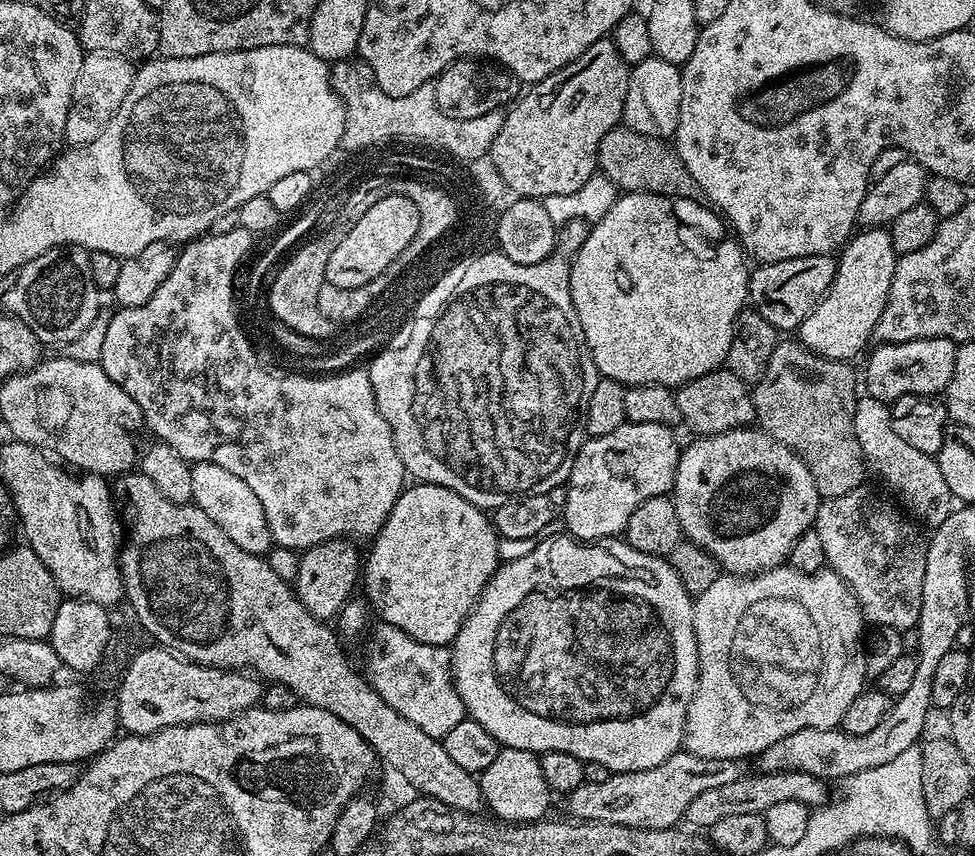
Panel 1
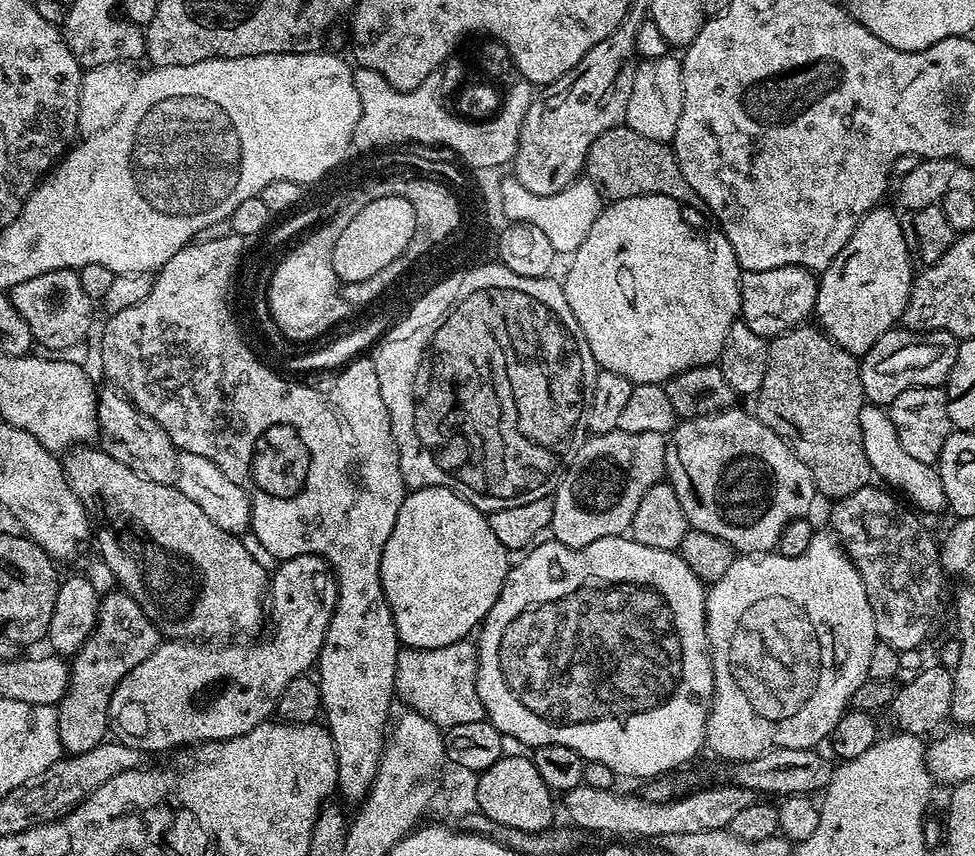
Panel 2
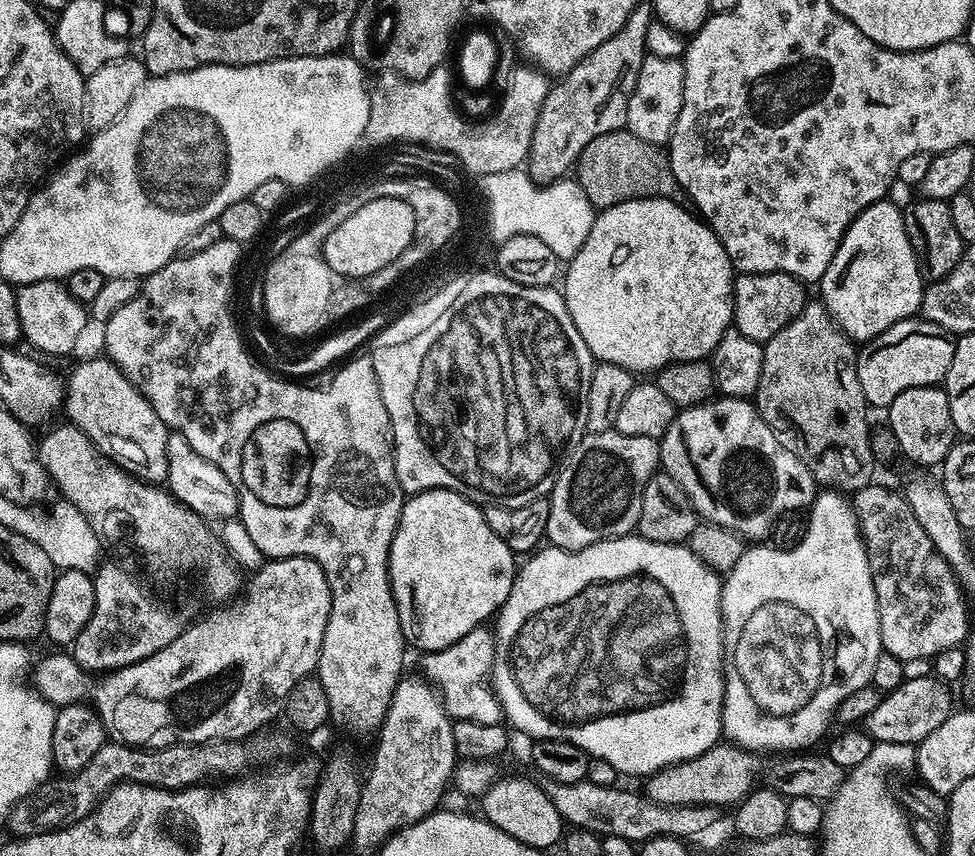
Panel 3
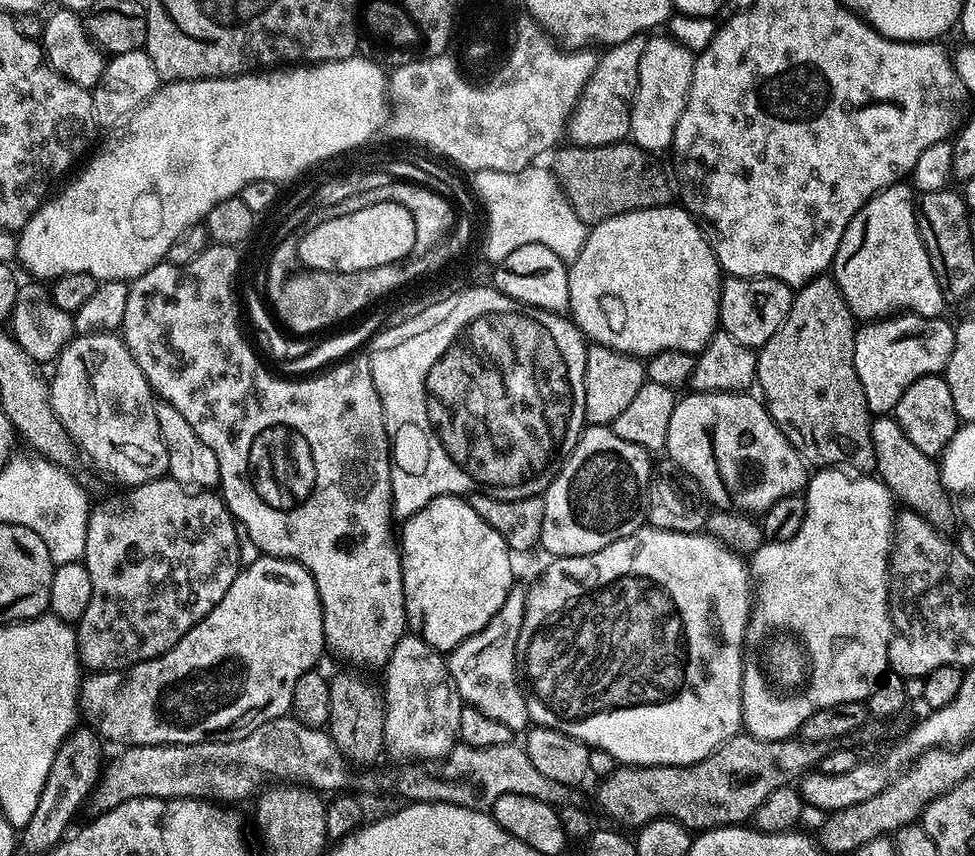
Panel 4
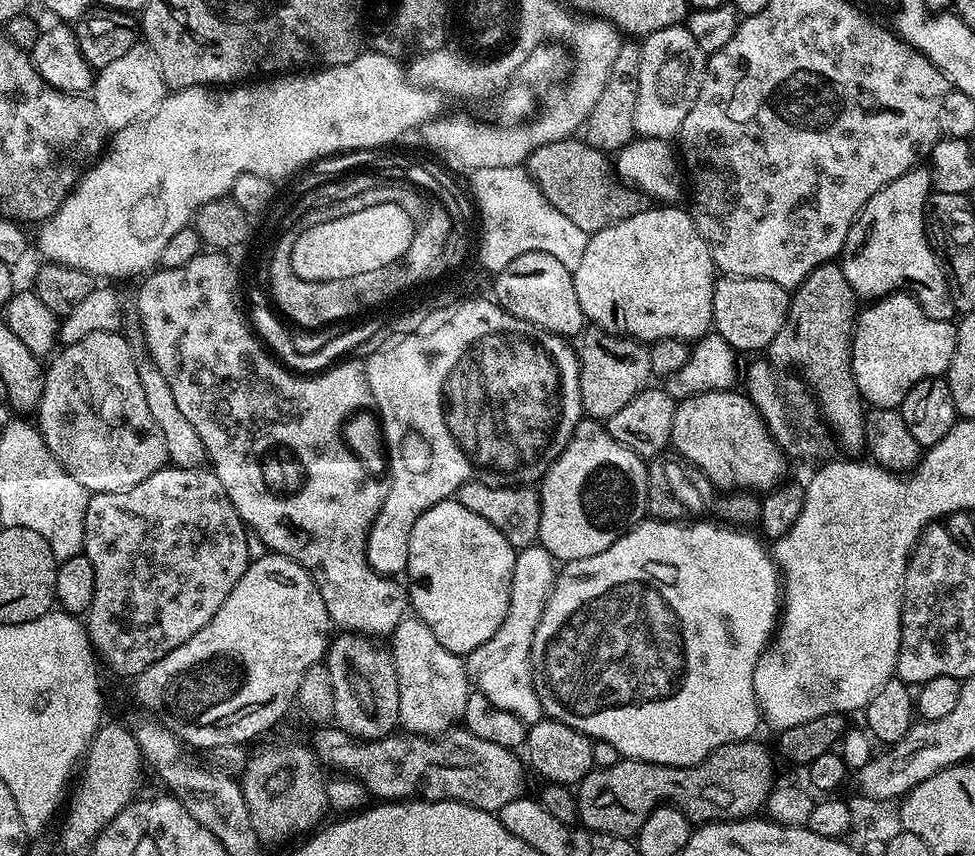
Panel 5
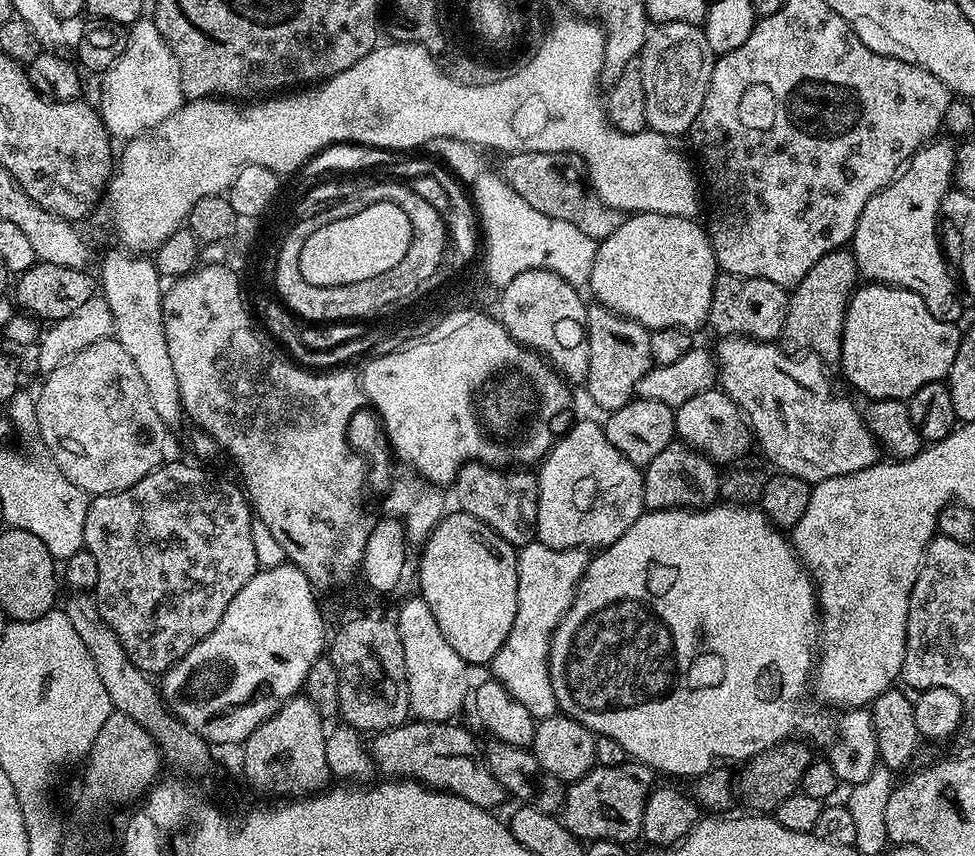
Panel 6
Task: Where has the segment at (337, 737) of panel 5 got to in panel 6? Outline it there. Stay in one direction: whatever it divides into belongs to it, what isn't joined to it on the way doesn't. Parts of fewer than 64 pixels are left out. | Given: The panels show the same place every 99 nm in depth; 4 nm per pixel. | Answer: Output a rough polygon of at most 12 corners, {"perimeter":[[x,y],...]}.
{"perimeter":[[456,722],[375,733],[372,763],[479,808],[506,793]]}

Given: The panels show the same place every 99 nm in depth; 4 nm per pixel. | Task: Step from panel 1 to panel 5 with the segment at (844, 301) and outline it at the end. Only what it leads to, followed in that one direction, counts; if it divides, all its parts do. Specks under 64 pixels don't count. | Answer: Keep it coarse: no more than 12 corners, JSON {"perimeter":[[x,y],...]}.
{"perimeter":[[924,166],[882,186],[838,263],[857,297],[958,310],[924,228]]}

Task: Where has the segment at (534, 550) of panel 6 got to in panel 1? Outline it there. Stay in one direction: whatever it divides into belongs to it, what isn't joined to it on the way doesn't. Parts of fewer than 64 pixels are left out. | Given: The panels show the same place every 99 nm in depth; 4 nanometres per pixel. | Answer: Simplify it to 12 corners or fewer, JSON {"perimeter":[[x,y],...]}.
{"perimeter":[[389,624],[367,679],[386,706],[443,741],[466,719],[451,651]]}

